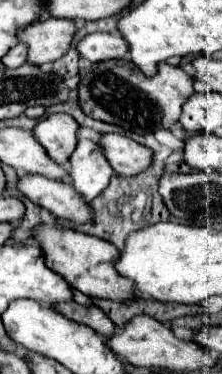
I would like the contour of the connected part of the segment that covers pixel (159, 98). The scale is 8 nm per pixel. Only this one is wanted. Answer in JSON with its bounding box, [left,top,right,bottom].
[79,61,195,135]

